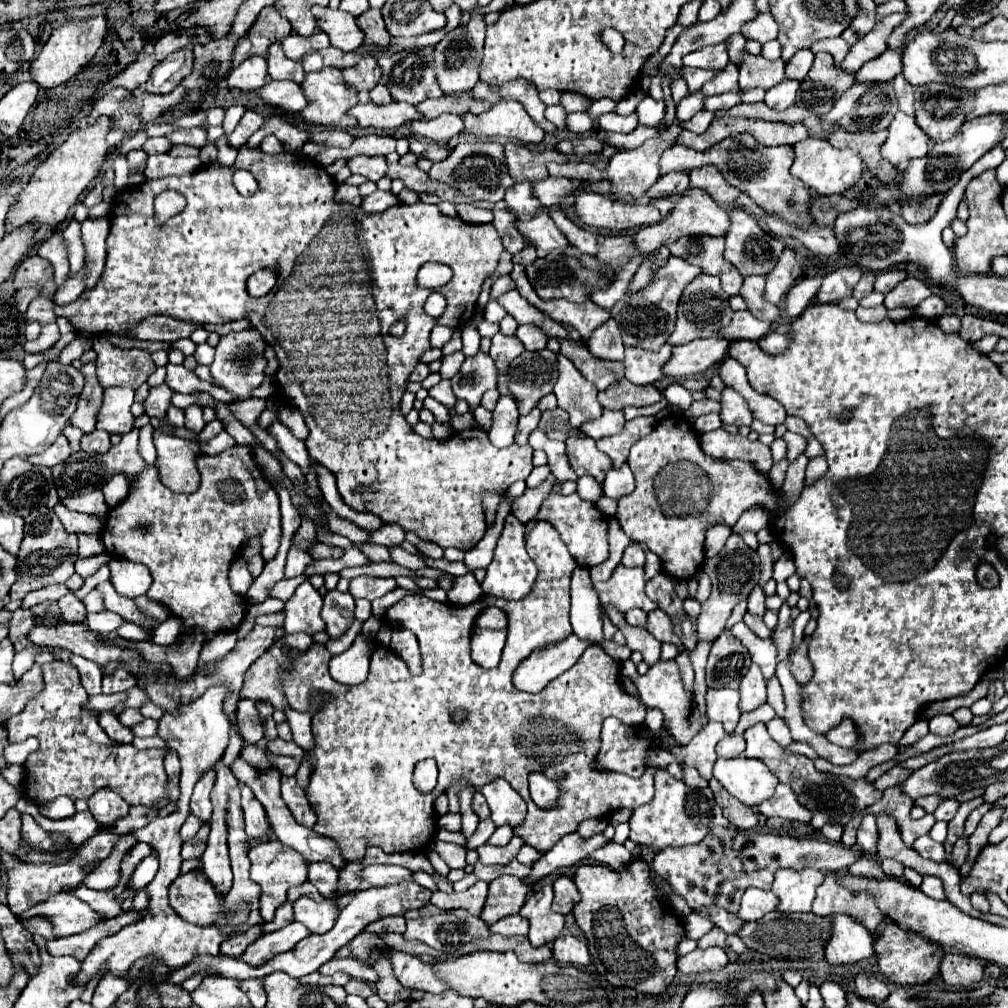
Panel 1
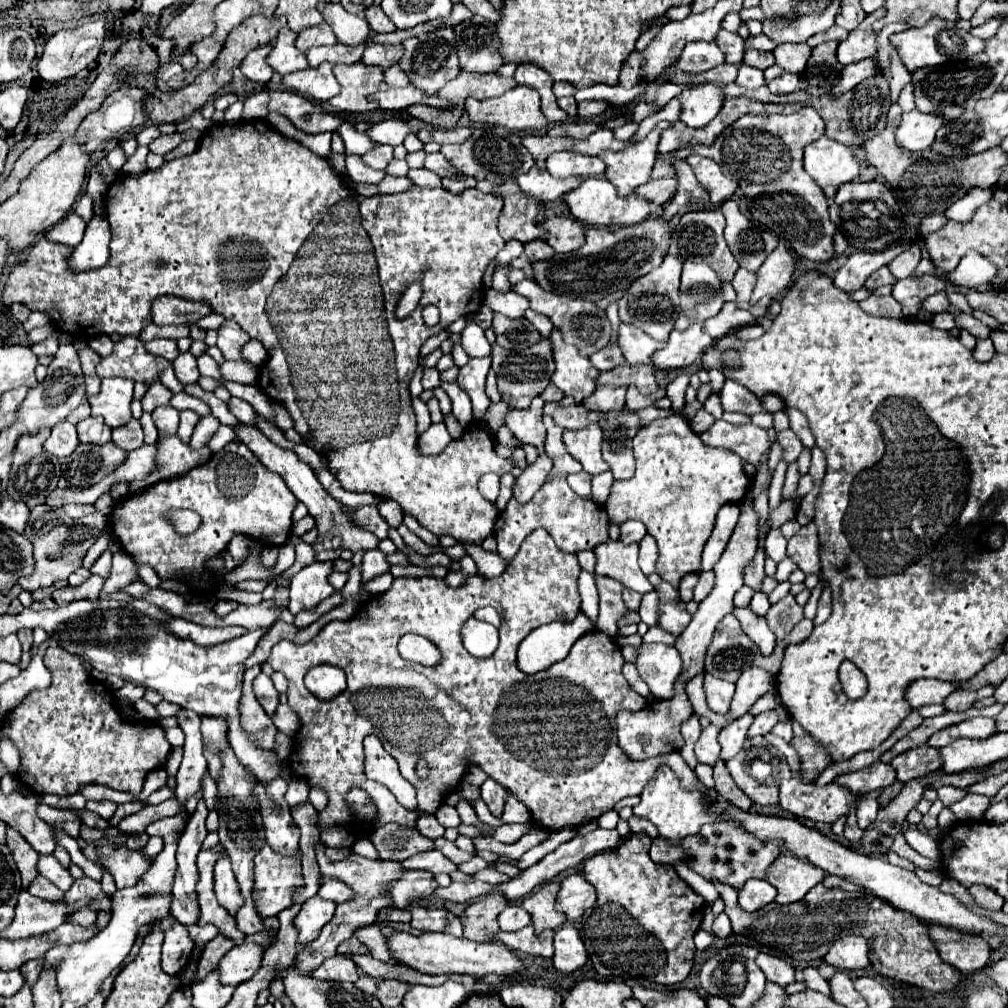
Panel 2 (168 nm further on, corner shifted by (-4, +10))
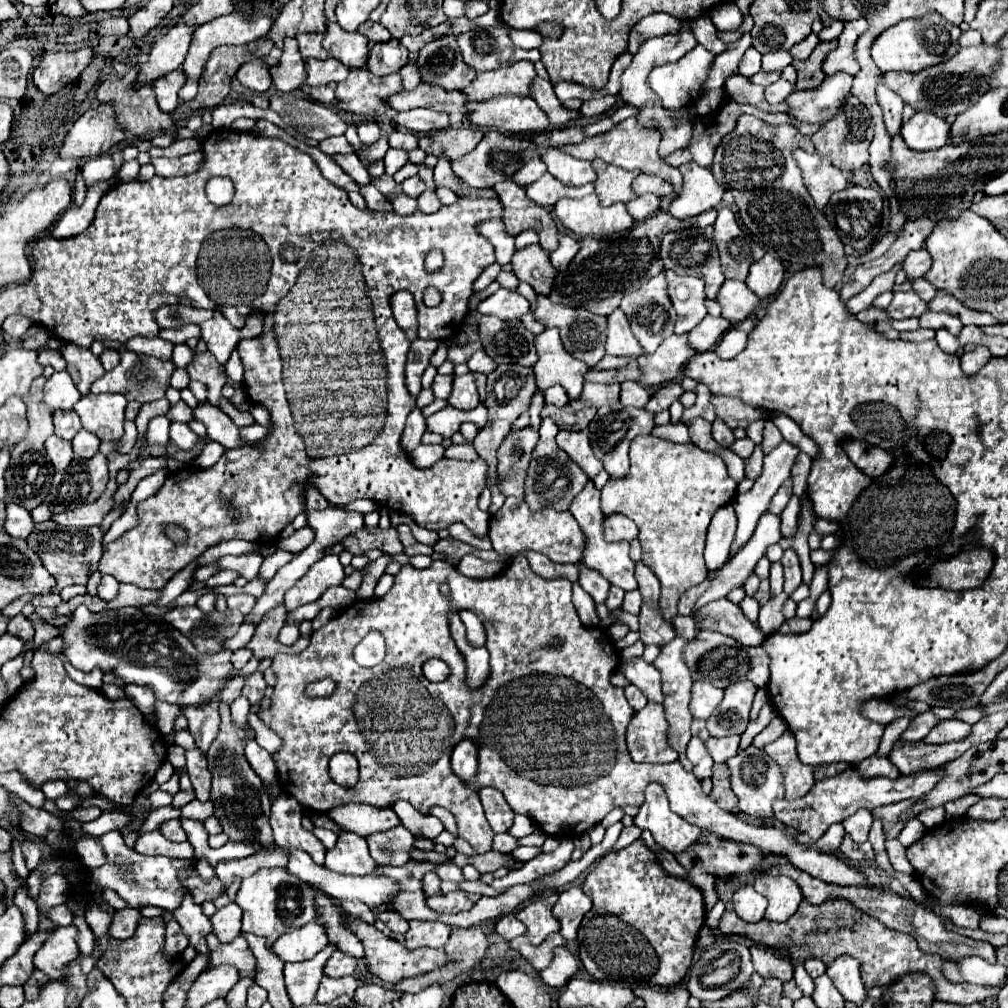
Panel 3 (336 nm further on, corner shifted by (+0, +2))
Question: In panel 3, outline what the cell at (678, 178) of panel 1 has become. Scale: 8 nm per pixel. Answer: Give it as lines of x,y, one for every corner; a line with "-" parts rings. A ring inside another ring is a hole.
648,193
648,195
642,195
642,197
634,199
634,201
628,201
628,203
626,203
626,209
628,209
628,213
630,213
636,221
642,221
642,219
646,219
648,215
656,213
656,211
660,209
660,203
662,203
662,199
660,199
658,195

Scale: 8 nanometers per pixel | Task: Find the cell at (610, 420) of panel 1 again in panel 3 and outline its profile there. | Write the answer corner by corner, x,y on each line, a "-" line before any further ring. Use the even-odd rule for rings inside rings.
584,383
584,391
578,401
570,403
574,409
584,409
584,407
602,407
604,403
614,403
618,401
620,395
620,385
600,385
600,383

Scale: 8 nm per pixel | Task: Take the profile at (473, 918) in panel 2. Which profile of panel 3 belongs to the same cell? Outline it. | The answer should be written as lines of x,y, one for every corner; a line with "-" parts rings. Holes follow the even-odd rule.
474,925
468,929
454,929
448,945
444,949
446,949
446,953
450,953
450,957
454,957
454,961
450,965
436,969
434,973
402,979
402,981
394,983
392,989
402,991
402,993
418,993
420,989
426,989
434,983
442,985
446,981
456,979
460,973
466,973
466,971
478,967
488,949
488,935
484,933
484,929
480,925

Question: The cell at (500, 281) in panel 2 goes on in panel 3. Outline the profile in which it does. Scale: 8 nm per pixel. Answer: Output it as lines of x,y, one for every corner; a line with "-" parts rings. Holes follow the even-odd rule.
500,271
498,277
496,277
496,281
500,283
500,287
504,287
504,289
512,289
512,291
514,291
514,289
518,287
518,283
520,283
518,277
516,277
514,273
506,273
506,271

